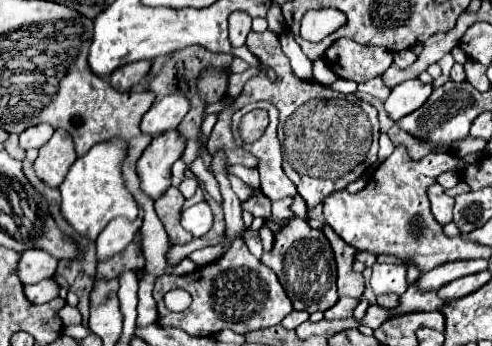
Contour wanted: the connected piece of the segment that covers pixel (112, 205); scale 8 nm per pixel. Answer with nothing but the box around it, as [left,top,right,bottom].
[59,136,137,240]

